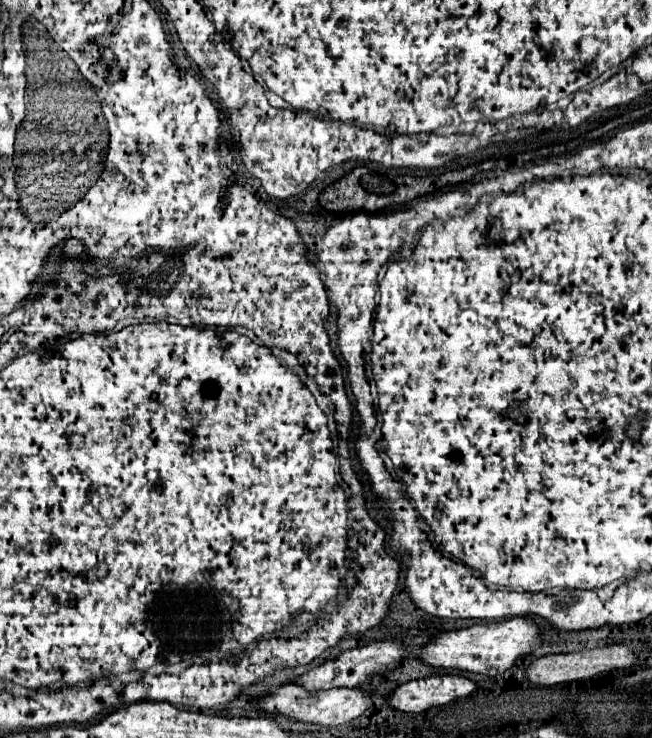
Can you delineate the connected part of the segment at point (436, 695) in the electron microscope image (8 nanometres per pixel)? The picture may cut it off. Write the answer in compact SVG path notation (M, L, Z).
M430 675L426 679L416 679L416 681L408 681L400 687L396 687L396 691L390 695L388 703L400 711L408 711L408 713L422 713L430 707L440 707L446 703L452 703L456 699L468 697L470 693L476 691L476 683L472 679L466 679L462 675Z

